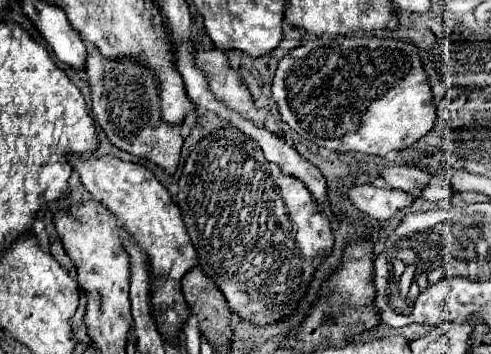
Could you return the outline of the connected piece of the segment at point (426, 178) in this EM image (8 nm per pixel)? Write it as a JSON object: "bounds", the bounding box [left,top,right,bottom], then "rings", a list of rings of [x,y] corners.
{"bounds":[380,165,432,195],"rings":[[[392,165],[392,167],[384,167],[380,177],[394,189],[406,191],[406,193],[414,193],[418,195],[422,191],[422,187],[426,187],[432,181],[432,175],[428,175],[422,169],[410,167],[410,165]]]}

